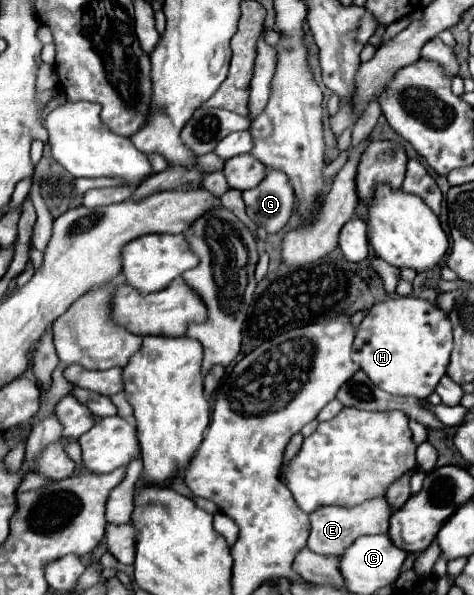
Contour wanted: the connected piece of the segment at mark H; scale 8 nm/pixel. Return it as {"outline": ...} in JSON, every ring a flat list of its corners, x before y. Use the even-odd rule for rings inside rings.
{"outline":[[400,296,392,300,384,300,374,304,364,320,360,322,352,346,352,360,366,372,366,376,384,392,394,396,414,396,414,398,428,398,440,378,446,374,446,366,452,352,452,328,448,316,428,300]]}

